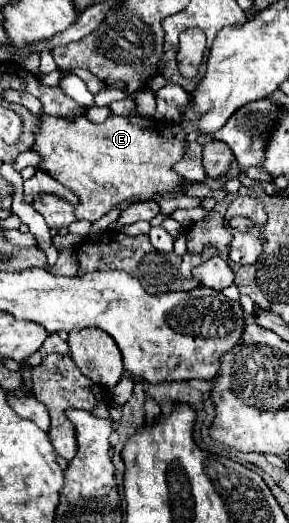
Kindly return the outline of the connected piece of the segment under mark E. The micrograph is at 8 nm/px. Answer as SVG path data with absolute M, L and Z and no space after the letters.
M20 92L20 104L40 118L30 148L42 158L38 168L78 196L80 202L74 206L74 214L80 220L96 222L124 200L150 200L154 194L166 196L186 184L172 170L186 152L186 130L180 124L164 124L144 116L108 116L102 124L80 116L68 122L62 116L44 114L42 104L32 94L24 98L24 92Z

